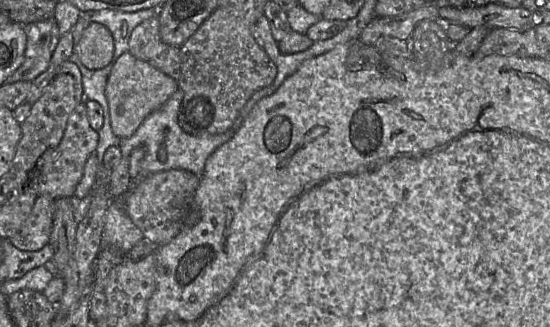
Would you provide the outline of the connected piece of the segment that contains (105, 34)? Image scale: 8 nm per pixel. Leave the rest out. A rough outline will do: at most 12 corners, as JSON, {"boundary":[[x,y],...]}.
{"boundary":[[91,22],[79,42],[90,70],[107,66],[114,53],[110,30]]}

